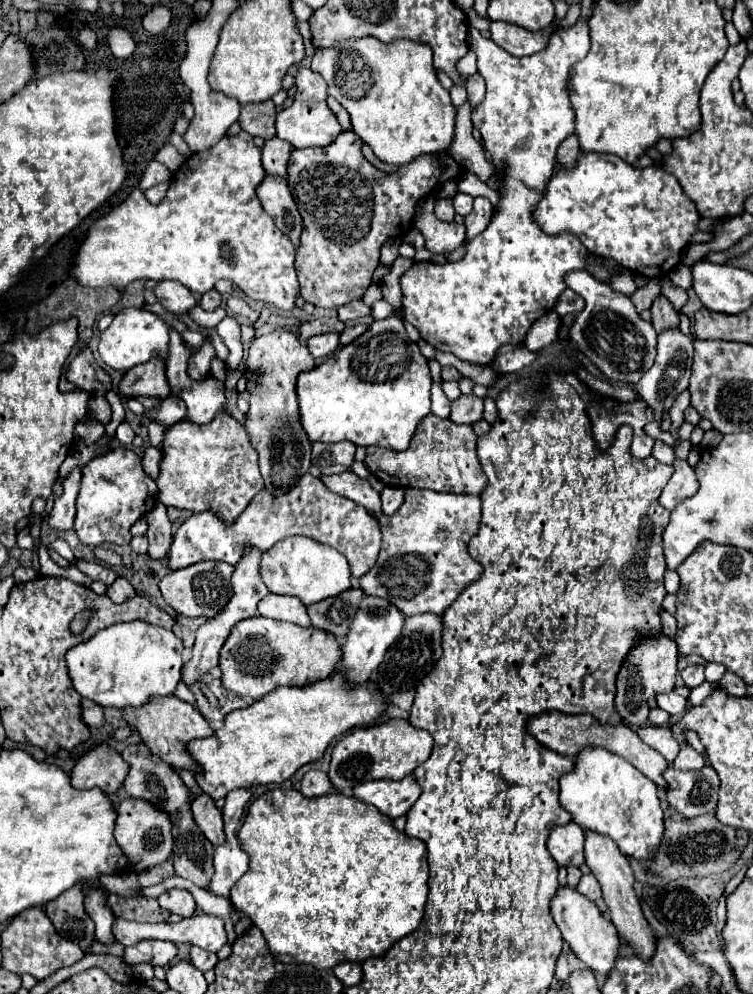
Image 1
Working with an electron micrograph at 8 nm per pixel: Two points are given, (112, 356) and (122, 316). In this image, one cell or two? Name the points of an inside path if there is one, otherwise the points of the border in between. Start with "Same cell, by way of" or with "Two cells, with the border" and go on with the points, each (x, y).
Same cell, by way of (122, 346)

